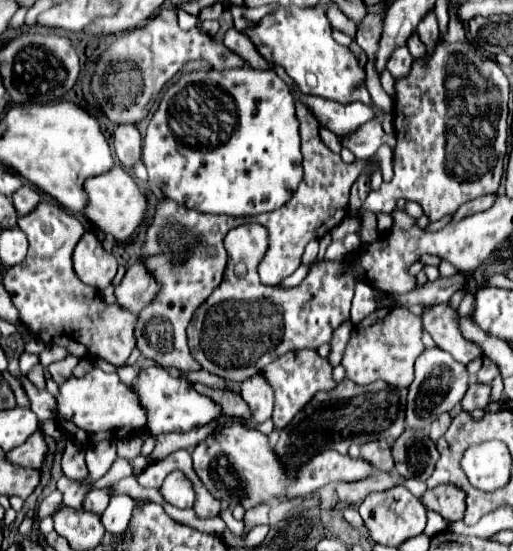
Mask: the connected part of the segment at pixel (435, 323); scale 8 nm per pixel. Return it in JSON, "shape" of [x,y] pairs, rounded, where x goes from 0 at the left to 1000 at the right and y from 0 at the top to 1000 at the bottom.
{"shape":[[[877,550],[827,554],[823,586],[827,586],[827,597],[850,619],[850,626],[873,637],[901,662],[912,662],[916,655],[940,644],[940,633],[901,608],[897,583],[893,583],[893,561],[881,557]]]}

